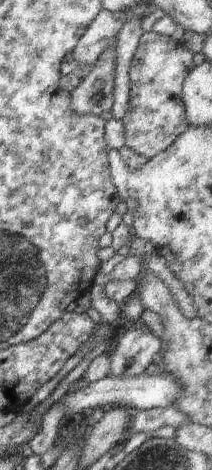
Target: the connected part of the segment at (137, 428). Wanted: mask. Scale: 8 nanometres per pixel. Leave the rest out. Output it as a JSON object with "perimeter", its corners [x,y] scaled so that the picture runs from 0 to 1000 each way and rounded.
{"perimeter":[[[807,864],[778,868],[731,866],[646,877],[608,870],[594,877],[613,881],[613,906],[632,921],[722,919],[769,911],[769,906],[835,911],[863,900],[901,900],[873,881]]]}

